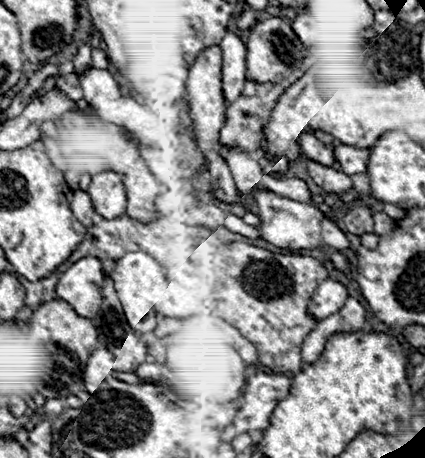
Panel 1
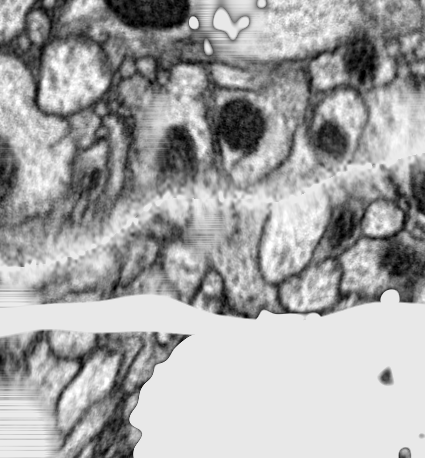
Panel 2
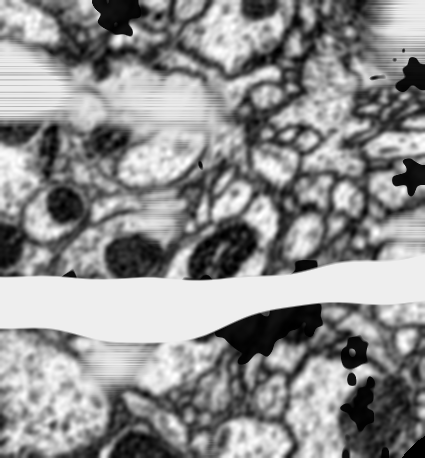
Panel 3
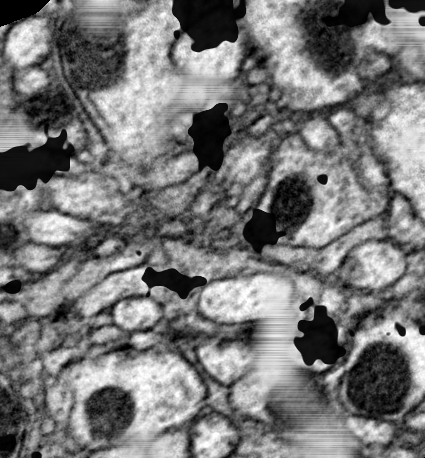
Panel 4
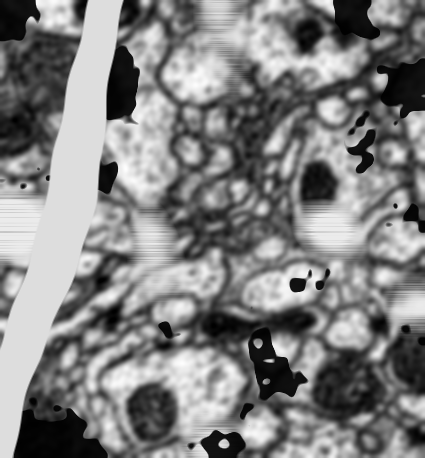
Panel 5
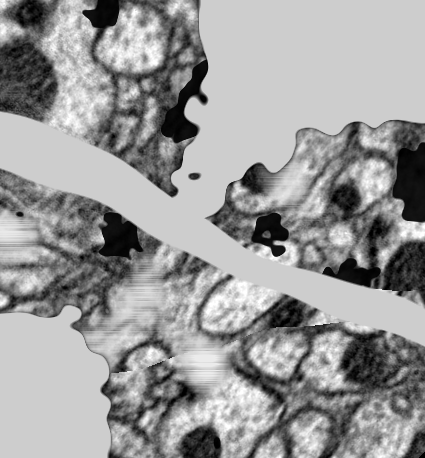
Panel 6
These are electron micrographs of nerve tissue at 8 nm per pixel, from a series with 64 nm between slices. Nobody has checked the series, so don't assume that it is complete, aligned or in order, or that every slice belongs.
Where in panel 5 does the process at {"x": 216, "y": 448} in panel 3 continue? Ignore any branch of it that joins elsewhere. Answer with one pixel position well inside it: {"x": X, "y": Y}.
{"x": 197, "y": 70}

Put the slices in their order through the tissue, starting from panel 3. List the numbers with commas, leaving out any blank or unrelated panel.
3, 2, 6, 1, 4, 5

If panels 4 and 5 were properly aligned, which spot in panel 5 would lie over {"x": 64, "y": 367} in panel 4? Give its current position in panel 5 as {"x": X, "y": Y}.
{"x": 105, "y": 370}

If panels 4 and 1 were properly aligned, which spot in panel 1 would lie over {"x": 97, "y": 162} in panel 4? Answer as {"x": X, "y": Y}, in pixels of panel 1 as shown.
{"x": 244, "y": 106}

